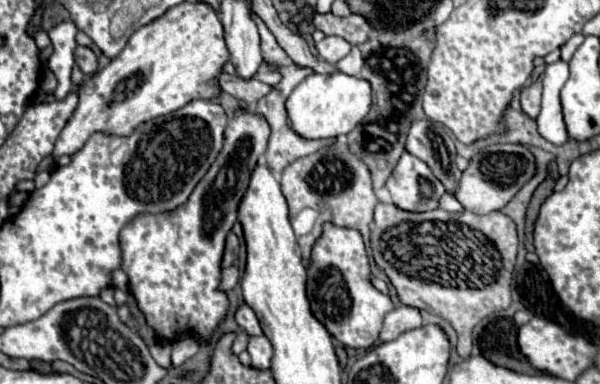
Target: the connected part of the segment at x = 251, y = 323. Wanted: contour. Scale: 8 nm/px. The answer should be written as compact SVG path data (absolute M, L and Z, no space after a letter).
M245 303L239 305L239 309L235 313L235 321L249 335L263 335L261 327L259 327L259 321L257 321L257 317L255 317L255 313L253 313L253 309L249 305L245 305Z

